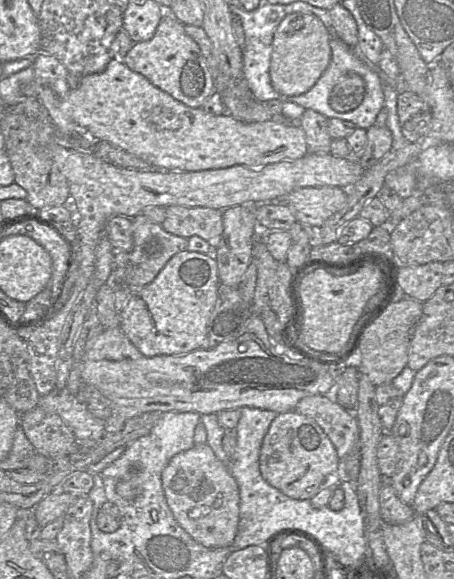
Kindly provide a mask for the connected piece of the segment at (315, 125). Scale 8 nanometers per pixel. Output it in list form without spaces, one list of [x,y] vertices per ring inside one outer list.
[[[305,109],[298,124],[305,133],[308,152],[316,154],[330,153],[332,138],[327,131],[327,118],[322,114]]]

